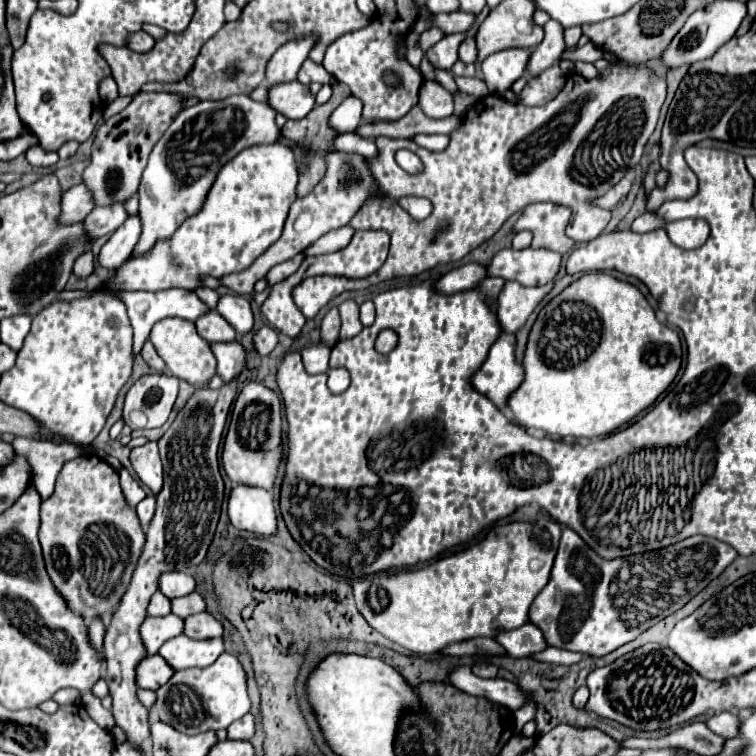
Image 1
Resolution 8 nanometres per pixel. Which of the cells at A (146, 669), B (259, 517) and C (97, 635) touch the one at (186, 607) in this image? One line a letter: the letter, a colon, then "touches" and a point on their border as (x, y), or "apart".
A: apart
B: apart
C: apart

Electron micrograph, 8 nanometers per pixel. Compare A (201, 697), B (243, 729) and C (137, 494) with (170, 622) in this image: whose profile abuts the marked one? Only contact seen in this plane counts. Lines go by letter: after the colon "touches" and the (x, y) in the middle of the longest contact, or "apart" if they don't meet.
A: apart
B: apart
C: apart

